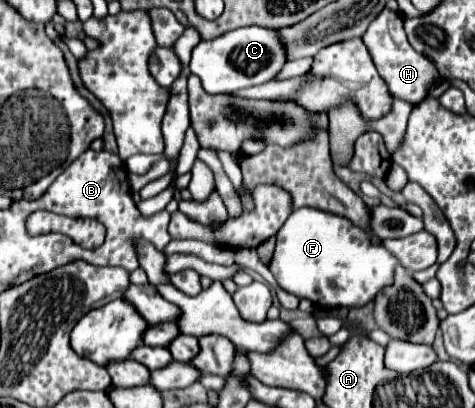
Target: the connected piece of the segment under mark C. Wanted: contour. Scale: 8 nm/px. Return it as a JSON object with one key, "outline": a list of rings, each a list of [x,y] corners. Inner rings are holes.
{"outline":[[[257,25],[239,27],[221,37],[201,41],[191,57],[191,73],[201,79],[203,89],[211,95],[233,93],[245,87],[271,81],[281,71],[283,65],[285,65],[283,45],[279,43],[279,37],[275,35],[275,31]]]}

